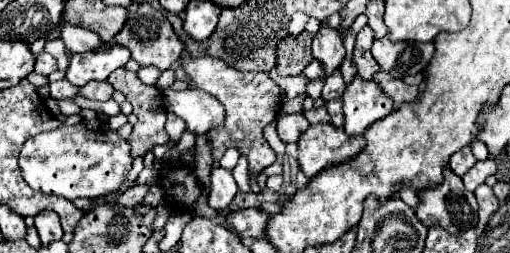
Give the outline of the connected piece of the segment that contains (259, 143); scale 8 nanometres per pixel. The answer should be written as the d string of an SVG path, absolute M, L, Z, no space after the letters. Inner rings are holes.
M181 58L185 72L191 76L191 86L205 90L213 94L225 108L225 120L221 126L215 126L209 130L213 156L221 158L223 148L237 148L241 154L249 160L249 174L259 176L259 172L267 166L271 166L277 158L277 154L271 150L271 146L263 138L263 128L277 118L281 110L281 92L279 86L269 78L265 72L239 72L231 66L227 66L219 58Z

